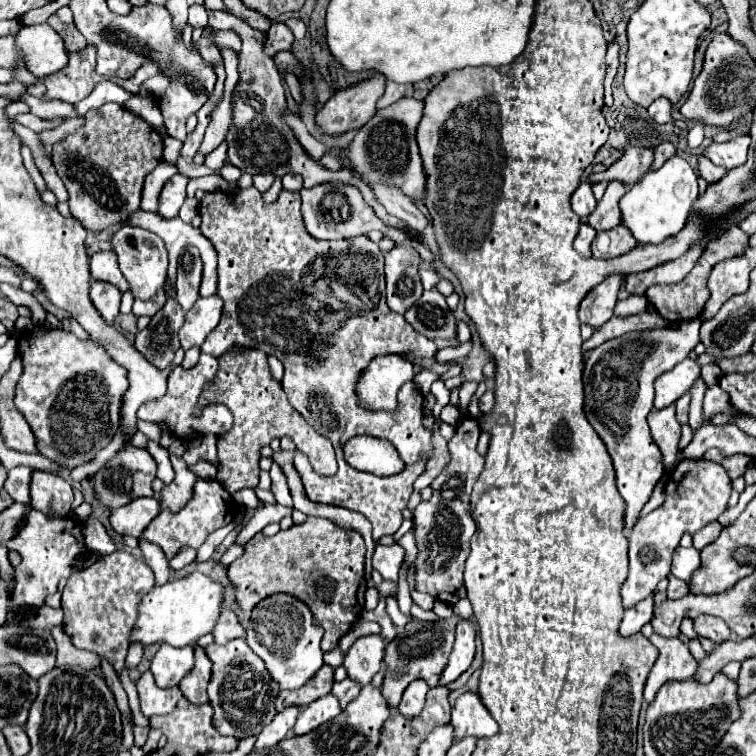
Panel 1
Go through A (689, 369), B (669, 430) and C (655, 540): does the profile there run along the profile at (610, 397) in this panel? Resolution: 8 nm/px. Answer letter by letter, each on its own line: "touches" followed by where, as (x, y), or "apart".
A: touches (660, 375)
B: touches (652, 439)
C: touches (634, 524)

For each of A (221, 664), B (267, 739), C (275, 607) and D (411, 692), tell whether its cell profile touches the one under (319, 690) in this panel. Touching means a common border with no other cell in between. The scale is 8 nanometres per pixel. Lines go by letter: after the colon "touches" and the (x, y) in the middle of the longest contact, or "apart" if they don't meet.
A: touches (275, 701)
B: touches (290, 705)
C: touches (305, 683)
D: apart

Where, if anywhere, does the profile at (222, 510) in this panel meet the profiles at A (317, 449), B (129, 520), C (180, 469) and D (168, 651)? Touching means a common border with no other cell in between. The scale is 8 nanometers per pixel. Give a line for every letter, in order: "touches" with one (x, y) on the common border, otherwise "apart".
A: touches (223, 487)
B: touches (150, 523)
C: touches (186, 502)
D: apart

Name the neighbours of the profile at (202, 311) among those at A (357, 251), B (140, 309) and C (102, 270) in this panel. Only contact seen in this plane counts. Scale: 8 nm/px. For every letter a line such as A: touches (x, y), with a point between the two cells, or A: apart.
A: touches (220, 318)
B: apart
C: apart

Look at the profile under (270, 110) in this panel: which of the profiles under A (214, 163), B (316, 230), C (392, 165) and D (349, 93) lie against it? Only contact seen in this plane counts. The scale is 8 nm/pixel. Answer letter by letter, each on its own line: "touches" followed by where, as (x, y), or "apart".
A: touches (226, 150)
B: touches (365, 200)
C: touches (359, 176)
D: apart

